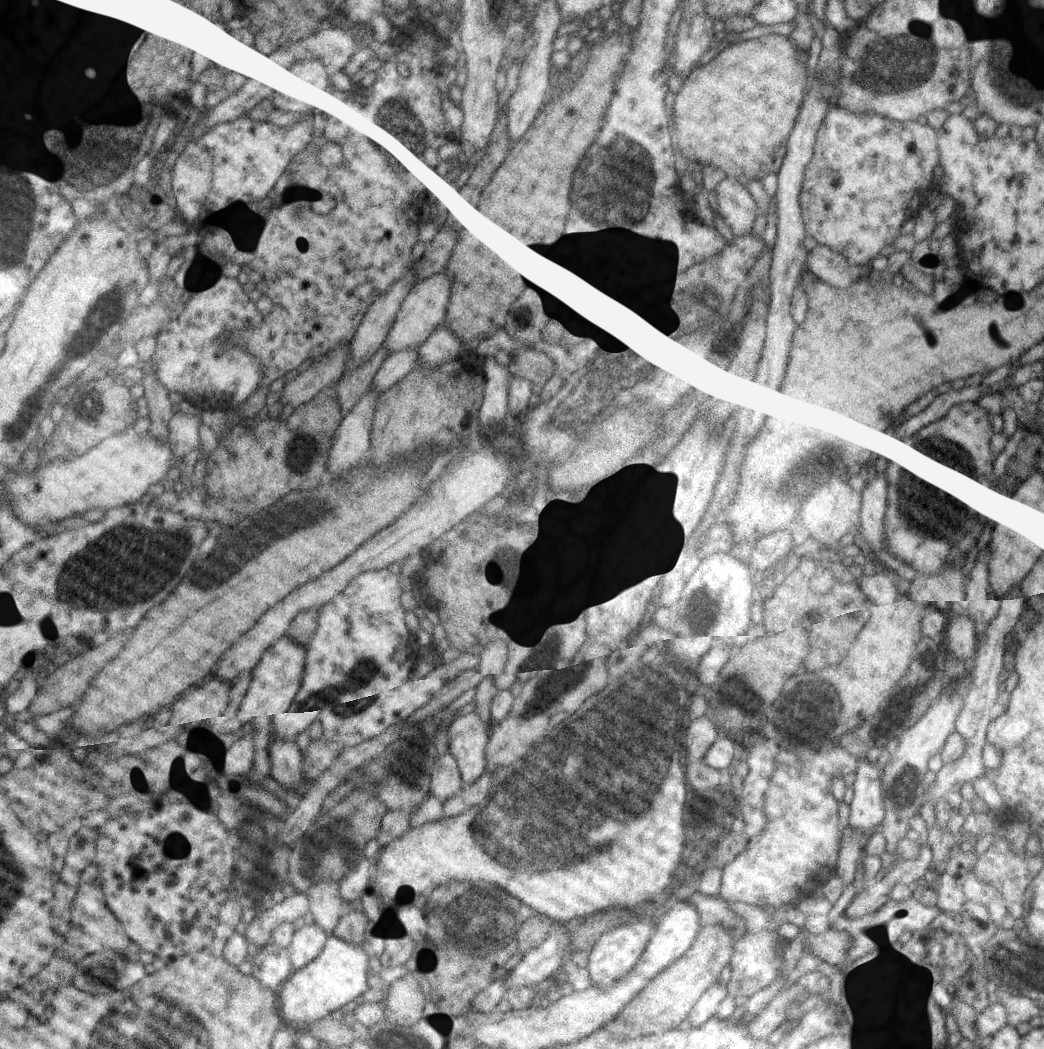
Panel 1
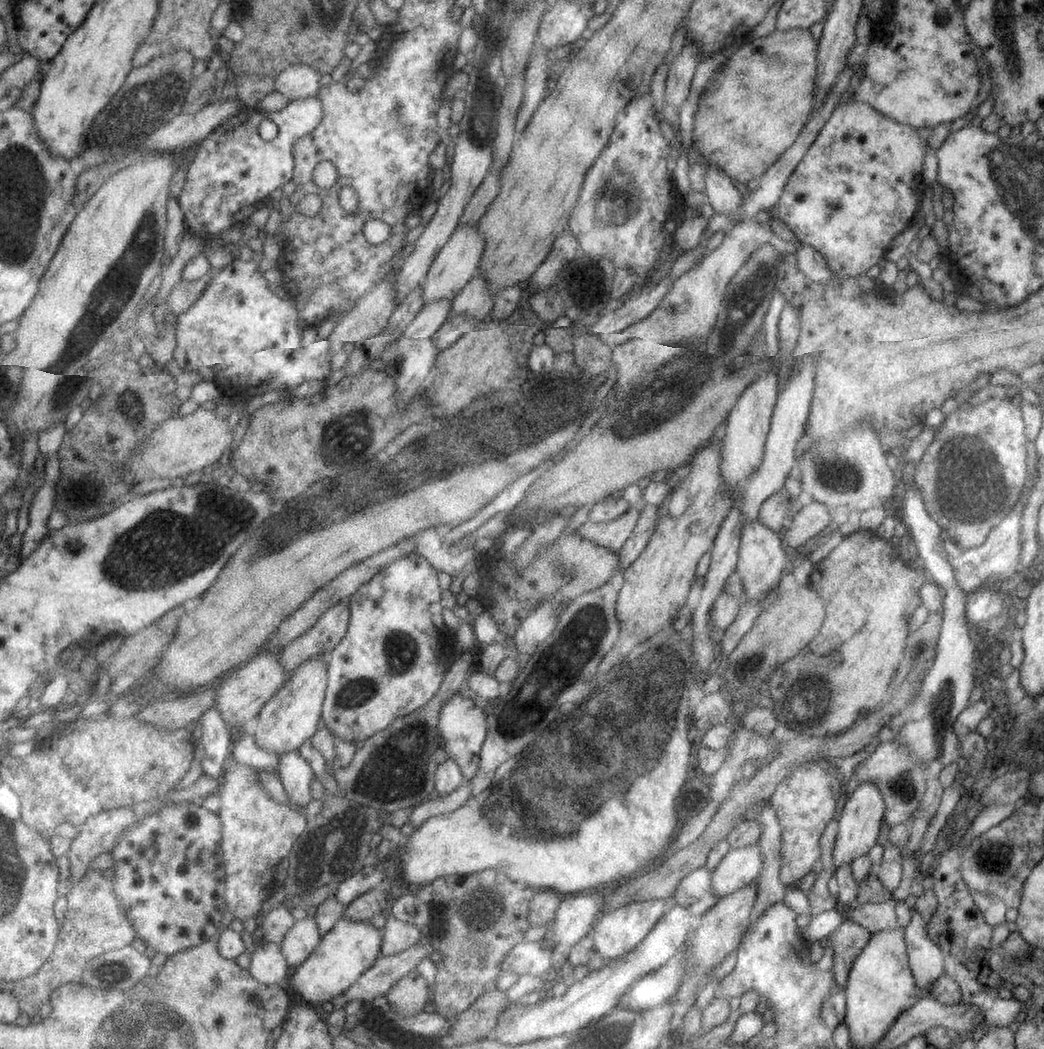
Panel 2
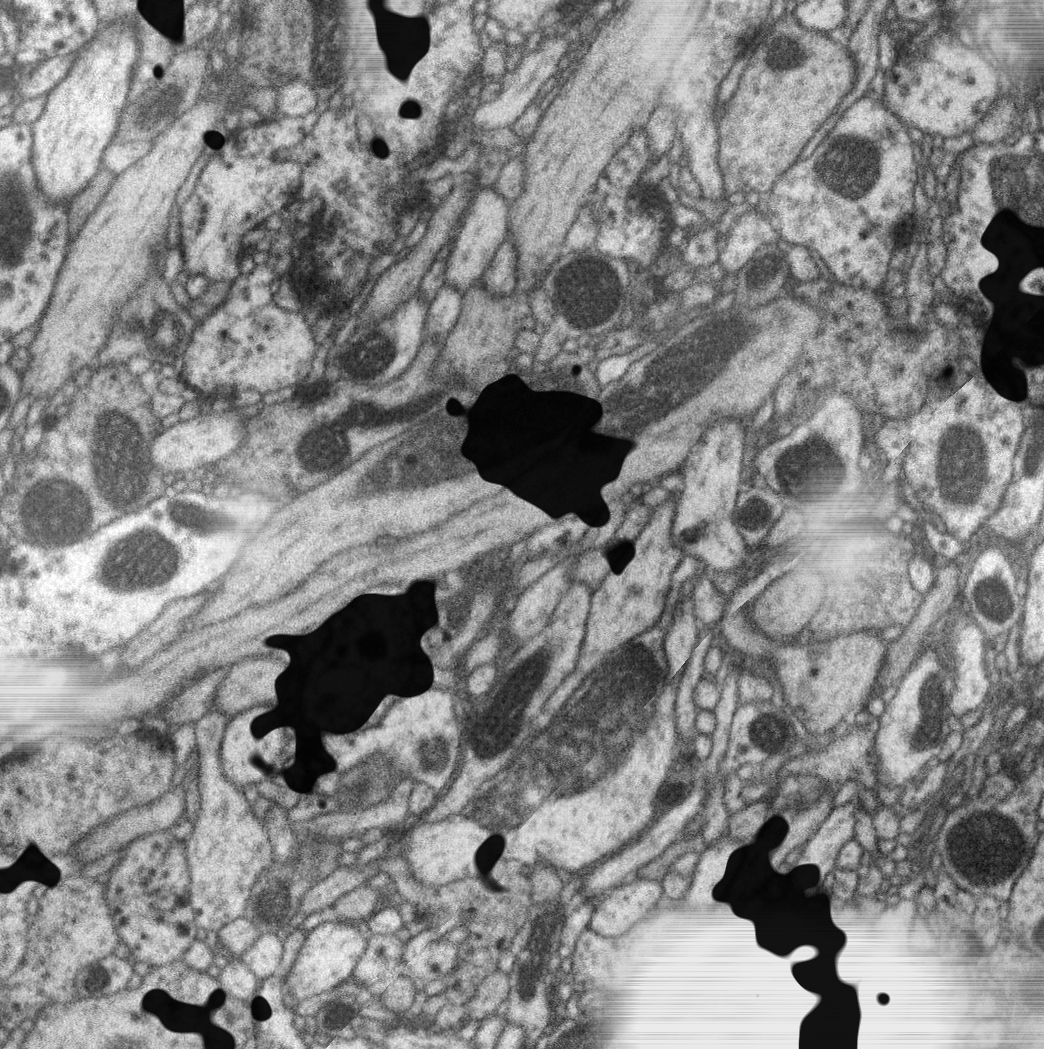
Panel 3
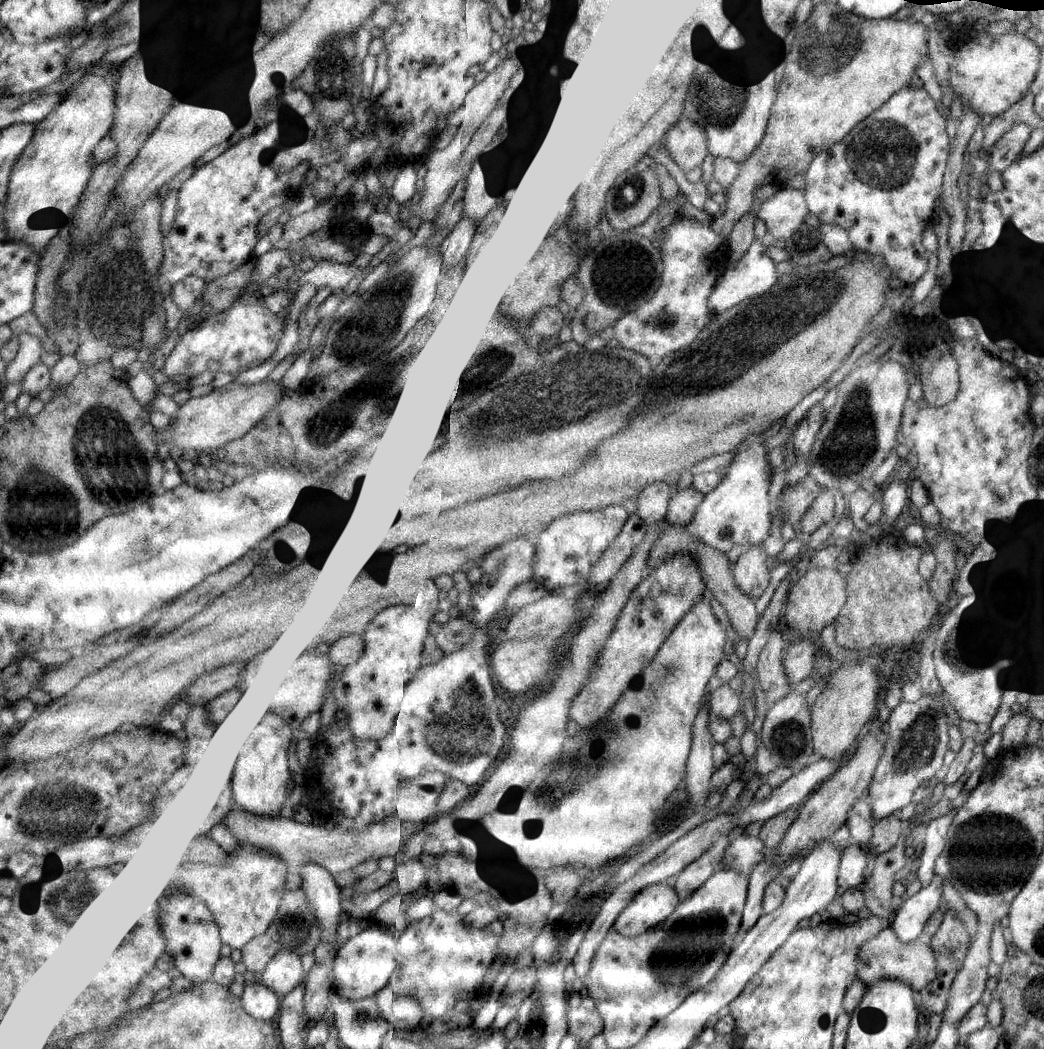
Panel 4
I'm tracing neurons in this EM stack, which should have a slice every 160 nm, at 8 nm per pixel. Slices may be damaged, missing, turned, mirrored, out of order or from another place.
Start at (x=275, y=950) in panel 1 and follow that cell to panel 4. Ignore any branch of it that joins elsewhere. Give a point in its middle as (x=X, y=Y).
(x=261, y=1002)

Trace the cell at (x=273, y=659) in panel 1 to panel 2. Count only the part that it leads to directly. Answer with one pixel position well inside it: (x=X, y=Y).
(x=290, y=718)

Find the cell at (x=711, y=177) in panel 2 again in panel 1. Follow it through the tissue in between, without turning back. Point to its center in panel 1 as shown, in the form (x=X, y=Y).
(x=736, y=207)

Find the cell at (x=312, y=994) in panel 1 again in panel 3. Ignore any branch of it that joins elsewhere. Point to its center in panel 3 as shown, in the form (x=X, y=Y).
(x=331, y=953)

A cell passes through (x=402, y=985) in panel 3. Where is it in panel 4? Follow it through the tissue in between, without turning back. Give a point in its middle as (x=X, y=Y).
(x=405, y=1013)

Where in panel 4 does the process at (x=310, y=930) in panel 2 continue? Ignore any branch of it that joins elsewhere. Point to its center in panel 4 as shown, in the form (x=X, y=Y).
(x=287, y=971)

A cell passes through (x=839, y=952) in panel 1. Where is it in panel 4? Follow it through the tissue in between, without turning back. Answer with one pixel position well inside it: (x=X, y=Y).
(x=882, y=957)

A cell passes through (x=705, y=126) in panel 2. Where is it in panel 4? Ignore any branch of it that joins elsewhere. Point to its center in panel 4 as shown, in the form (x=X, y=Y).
(x=837, y=69)

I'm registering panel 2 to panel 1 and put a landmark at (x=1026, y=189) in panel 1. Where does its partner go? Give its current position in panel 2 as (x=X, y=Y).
(x=1024, y=198)

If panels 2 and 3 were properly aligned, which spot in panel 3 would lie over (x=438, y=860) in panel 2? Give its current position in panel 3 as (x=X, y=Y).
(x=413, y=871)

